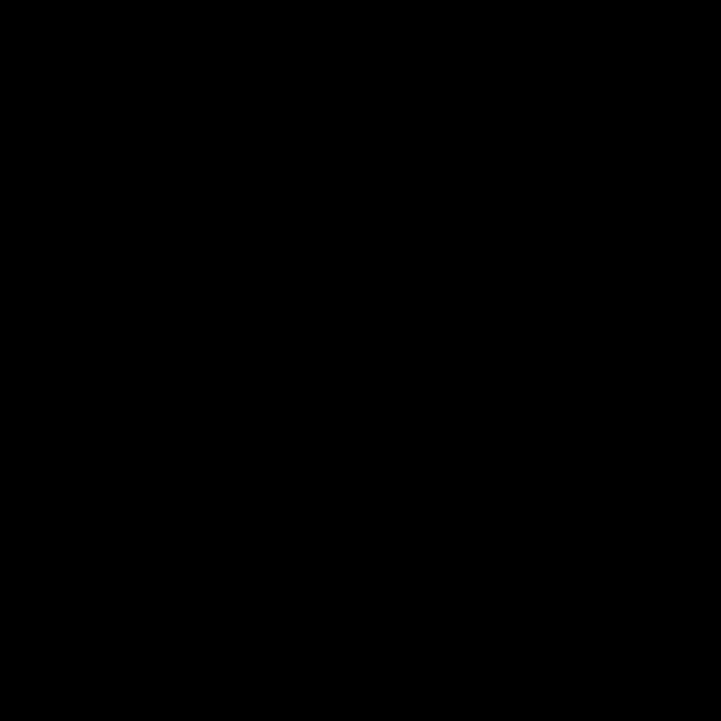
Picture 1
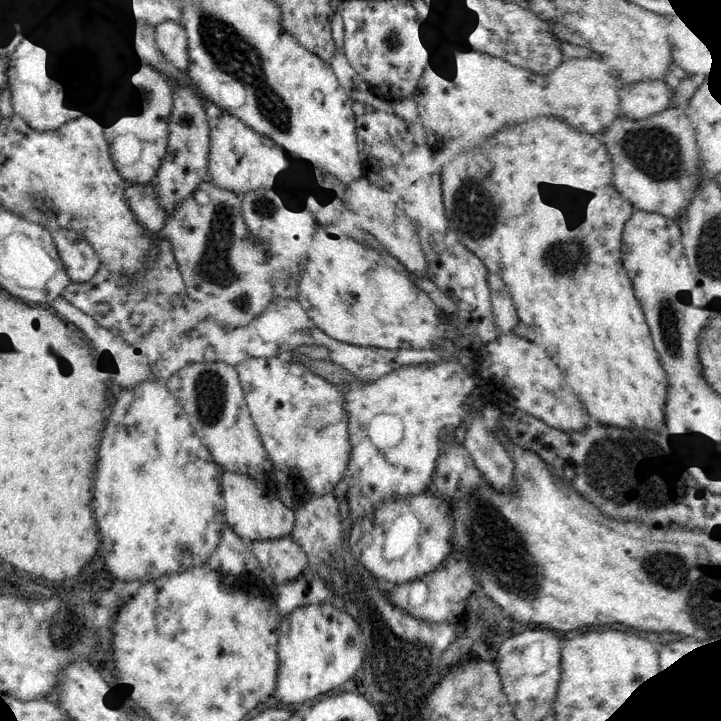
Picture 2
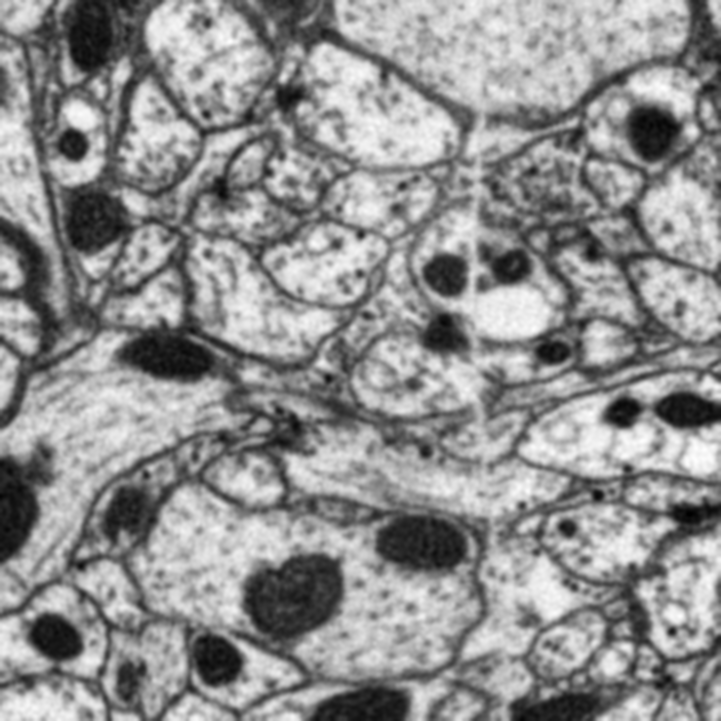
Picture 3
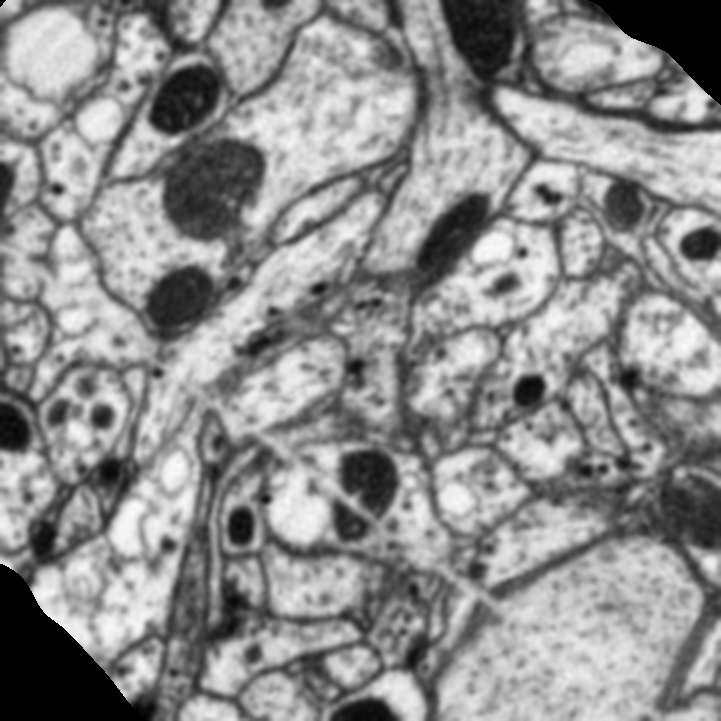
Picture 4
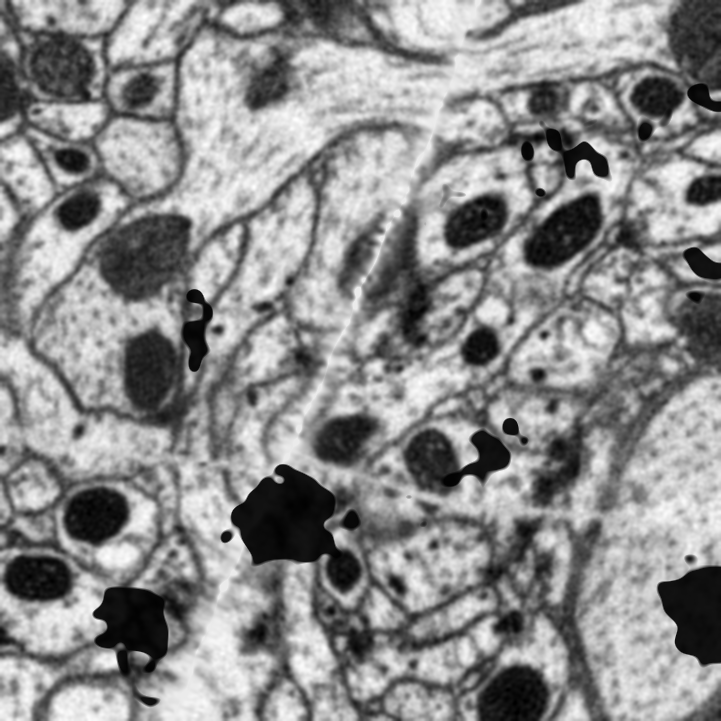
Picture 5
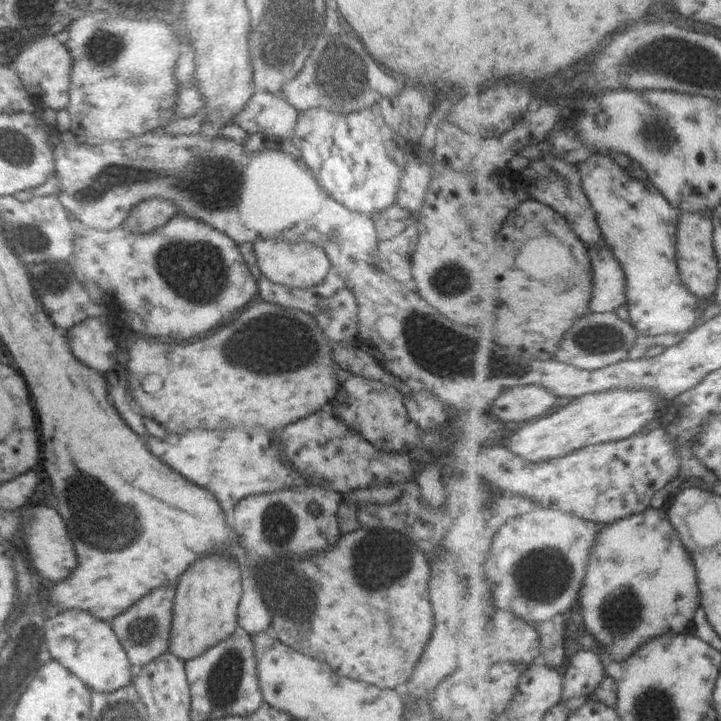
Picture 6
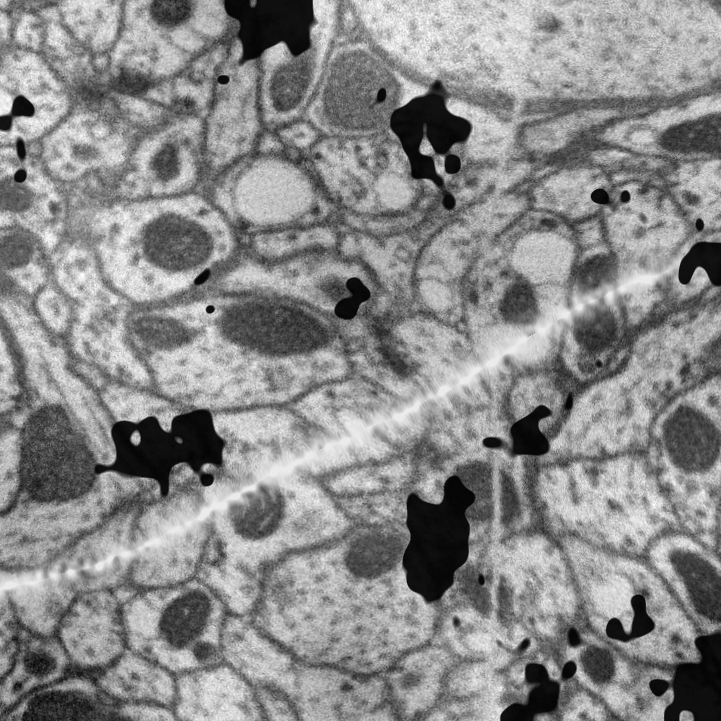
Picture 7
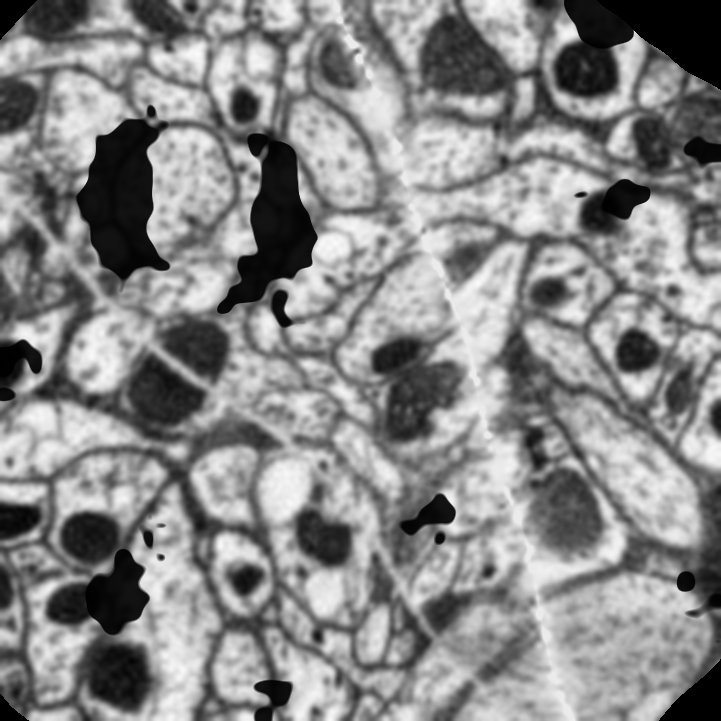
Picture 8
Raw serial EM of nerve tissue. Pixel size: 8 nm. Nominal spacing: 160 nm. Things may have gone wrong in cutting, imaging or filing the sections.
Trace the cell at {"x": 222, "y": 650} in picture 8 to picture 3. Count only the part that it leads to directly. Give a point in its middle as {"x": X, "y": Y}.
{"x": 685, "y": 220}

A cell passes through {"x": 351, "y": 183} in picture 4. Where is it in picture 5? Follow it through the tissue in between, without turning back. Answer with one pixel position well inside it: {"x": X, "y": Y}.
{"x": 217, "y": 261}

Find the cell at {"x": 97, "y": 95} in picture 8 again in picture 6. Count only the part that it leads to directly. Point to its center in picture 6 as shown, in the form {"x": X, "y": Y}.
{"x": 372, "y": 720}

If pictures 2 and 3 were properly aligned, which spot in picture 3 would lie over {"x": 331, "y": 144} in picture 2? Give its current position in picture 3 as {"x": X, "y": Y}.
{"x": 555, "y": 446}

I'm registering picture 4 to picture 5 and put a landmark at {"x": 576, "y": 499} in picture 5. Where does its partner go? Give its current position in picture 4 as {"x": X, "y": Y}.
{"x": 487, "y": 584}

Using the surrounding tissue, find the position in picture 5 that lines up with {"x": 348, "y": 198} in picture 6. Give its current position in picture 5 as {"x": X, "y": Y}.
{"x": 523, "y": 356}

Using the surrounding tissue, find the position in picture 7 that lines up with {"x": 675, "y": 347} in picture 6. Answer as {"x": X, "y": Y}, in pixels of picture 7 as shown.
{"x": 650, "y": 357}

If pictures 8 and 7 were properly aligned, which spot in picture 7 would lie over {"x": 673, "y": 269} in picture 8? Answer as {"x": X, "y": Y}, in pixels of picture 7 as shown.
{"x": 87, "y": 166}

